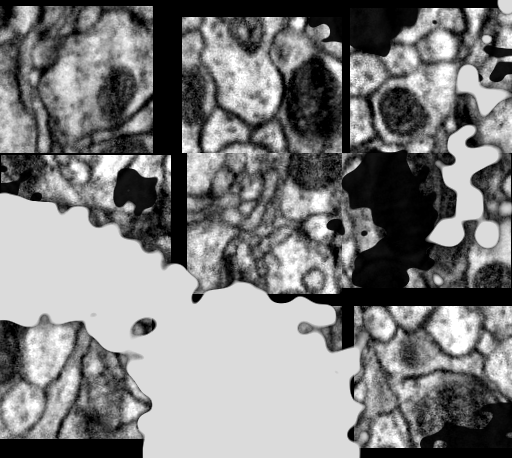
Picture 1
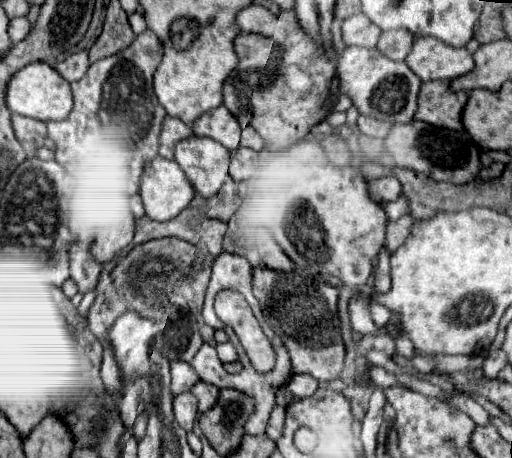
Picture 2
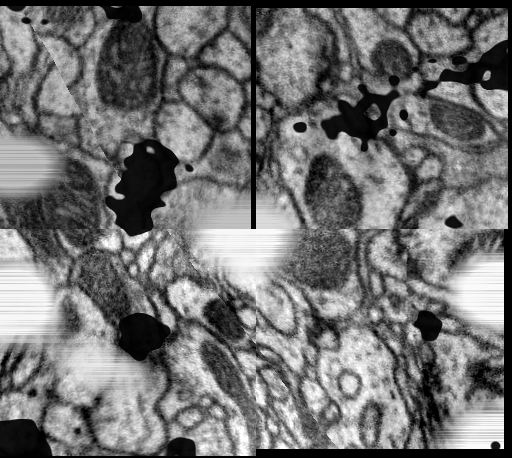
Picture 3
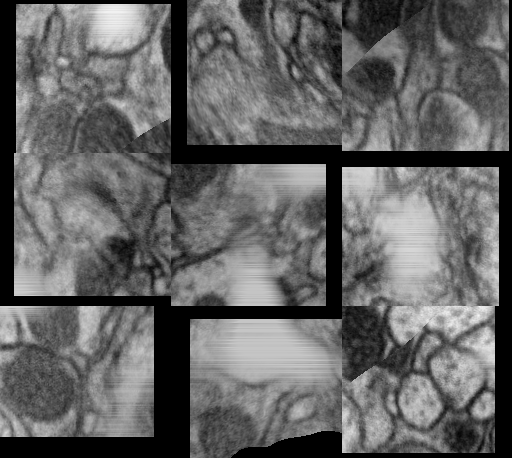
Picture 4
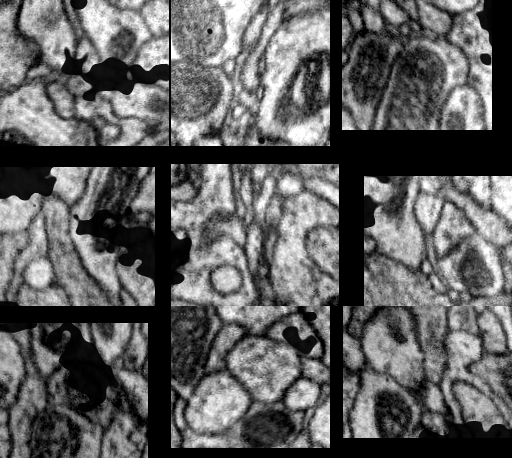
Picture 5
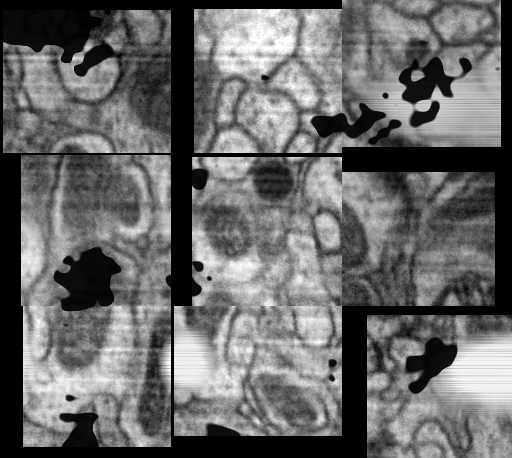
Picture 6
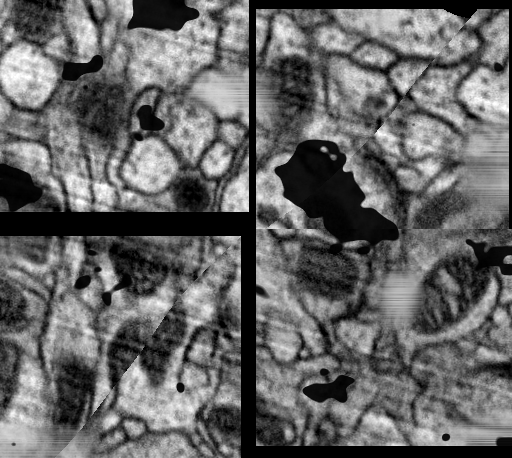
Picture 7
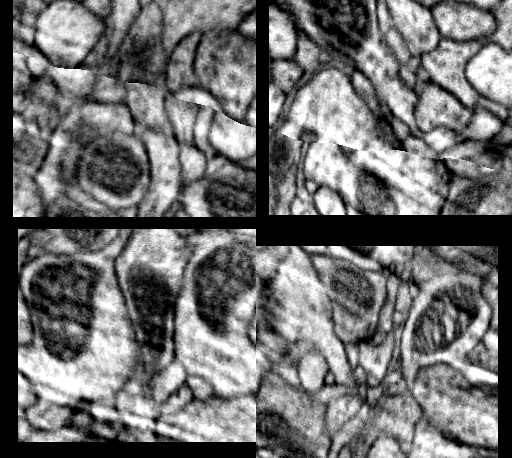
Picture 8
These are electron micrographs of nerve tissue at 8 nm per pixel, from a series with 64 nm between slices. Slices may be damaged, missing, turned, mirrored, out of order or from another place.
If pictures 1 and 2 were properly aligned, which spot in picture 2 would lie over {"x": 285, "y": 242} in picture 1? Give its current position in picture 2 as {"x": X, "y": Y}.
{"x": 334, "y": 404}

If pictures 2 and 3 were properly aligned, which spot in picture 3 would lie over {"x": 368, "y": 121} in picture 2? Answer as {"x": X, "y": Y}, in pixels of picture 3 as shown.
{"x": 375, "y": 86}

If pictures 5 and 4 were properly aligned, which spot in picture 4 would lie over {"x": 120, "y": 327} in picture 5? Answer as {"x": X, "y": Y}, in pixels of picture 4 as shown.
{"x": 347, "y": 432}

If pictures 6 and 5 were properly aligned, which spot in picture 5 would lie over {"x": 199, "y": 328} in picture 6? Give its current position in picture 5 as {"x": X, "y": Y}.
{"x": 385, "y": 431}

